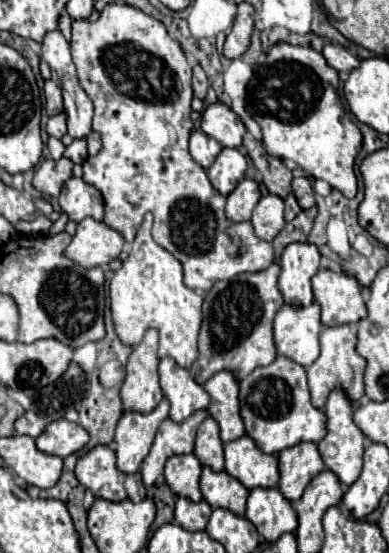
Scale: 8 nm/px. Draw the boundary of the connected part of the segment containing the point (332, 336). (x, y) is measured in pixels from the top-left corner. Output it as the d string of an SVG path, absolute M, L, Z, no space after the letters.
M348 325L324 327L320 333L320 357L306 369L312 405L316 409L324 409L326 399L334 389L342 389L350 403L358 403L364 395L364 369L366 359L356 353L356 333Z

